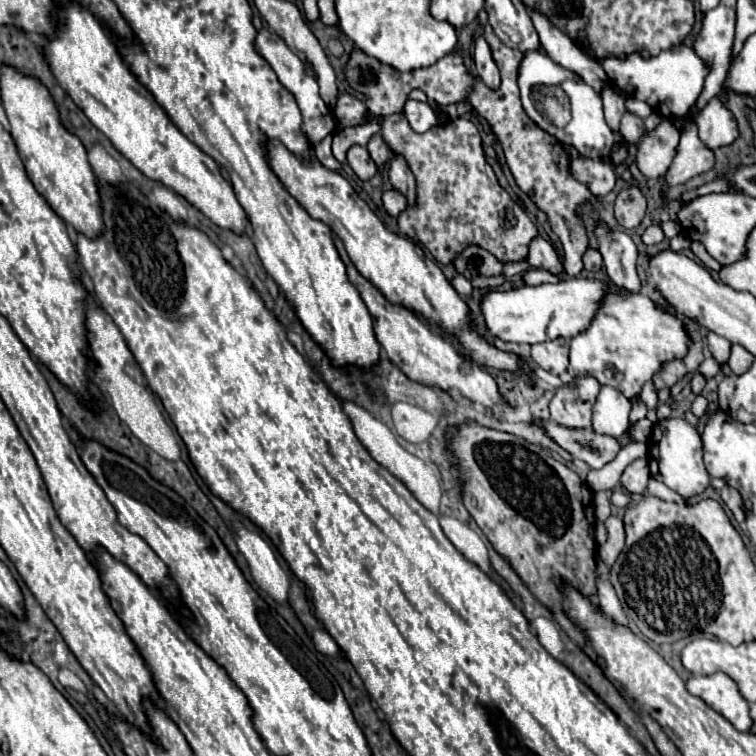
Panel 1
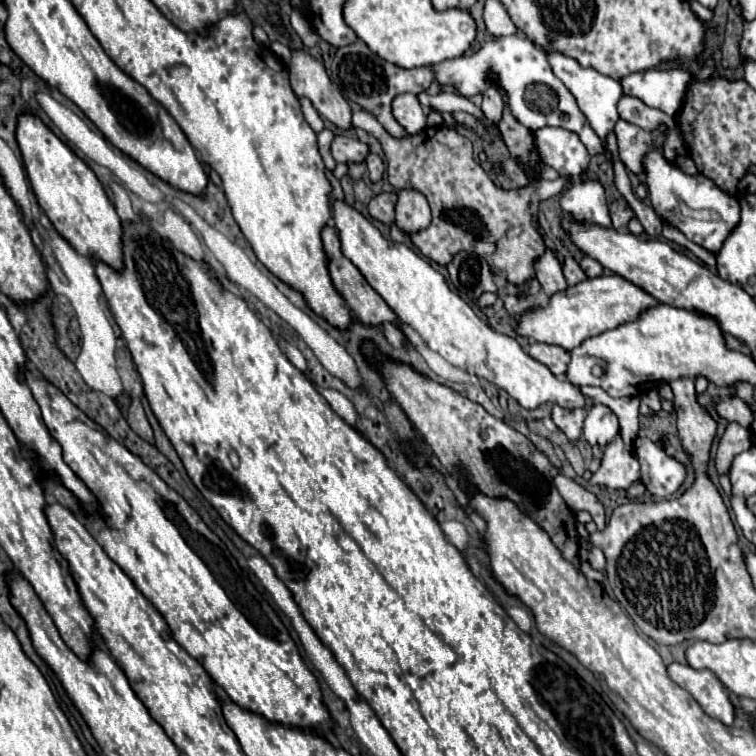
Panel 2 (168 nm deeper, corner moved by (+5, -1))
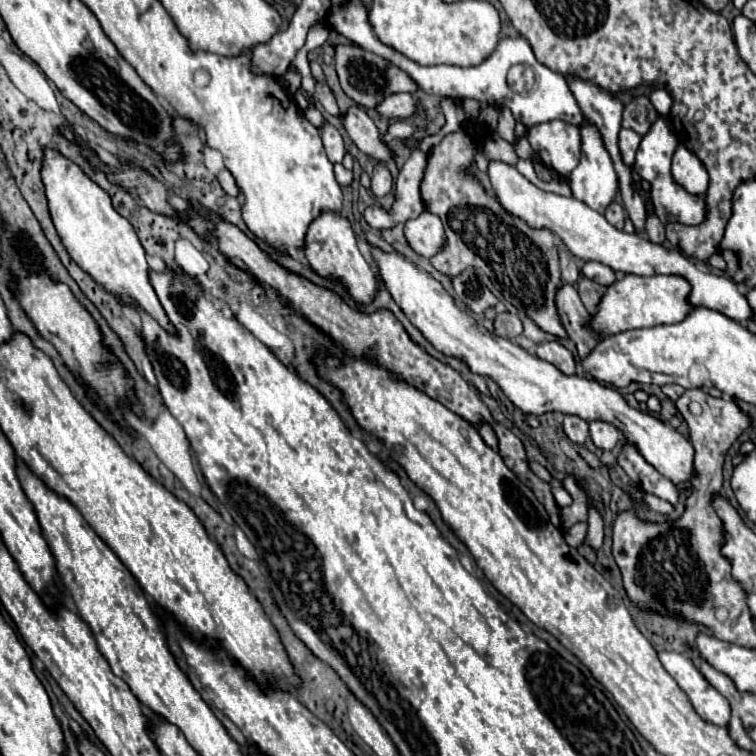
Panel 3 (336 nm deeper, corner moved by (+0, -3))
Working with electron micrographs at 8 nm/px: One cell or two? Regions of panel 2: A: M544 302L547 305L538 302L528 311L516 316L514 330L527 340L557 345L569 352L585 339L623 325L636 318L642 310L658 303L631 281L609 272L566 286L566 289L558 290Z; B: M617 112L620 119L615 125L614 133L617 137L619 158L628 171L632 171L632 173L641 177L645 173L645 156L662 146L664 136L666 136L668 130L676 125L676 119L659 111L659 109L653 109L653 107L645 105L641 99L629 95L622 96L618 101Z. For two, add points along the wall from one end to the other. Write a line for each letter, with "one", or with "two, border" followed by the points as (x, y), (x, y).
A: one
B: two, border (620, 118), (646, 129), (652, 129), (662, 123), (668, 129)

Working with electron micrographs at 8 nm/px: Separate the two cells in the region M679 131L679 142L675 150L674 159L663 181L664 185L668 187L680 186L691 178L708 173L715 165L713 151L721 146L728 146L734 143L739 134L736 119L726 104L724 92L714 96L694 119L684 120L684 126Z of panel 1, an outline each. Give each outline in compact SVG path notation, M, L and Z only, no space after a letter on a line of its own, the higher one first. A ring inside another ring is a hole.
M724 92L714 96L692 122L695 123L699 140L713 151L734 143L739 134L736 119L726 104Z
M684 120L684 126L679 131L679 142L674 159L663 181L668 187L685 184L691 178L708 173L715 165L713 150L699 140L698 131L692 120Z

